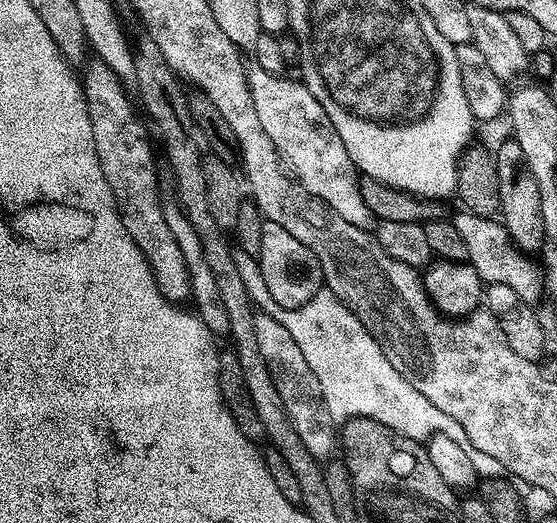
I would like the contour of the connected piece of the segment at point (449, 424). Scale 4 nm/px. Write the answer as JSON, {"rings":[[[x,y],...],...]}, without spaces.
{"rings":[[[242,255],[239,263],[240,278],[250,303],[275,316],[290,331],[299,350],[303,350],[303,358],[307,358],[307,366],[311,366],[311,370],[315,370],[315,378],[319,378],[327,410],[335,422],[366,416],[383,422],[383,426],[398,436],[412,440],[428,441],[434,432],[447,434],[447,438],[465,440],[463,426],[459,426],[451,414],[443,414],[439,406],[427,402],[427,398],[423,398],[423,394],[419,394],[419,390],[415,390],[415,386],[411,386],[411,382],[407,382],[391,362],[387,362],[387,354],[383,354],[379,342],[375,342],[363,322],[359,322],[357,315],[336,294],[322,290],[301,308],[281,308],[272,297],[256,259]]]}

